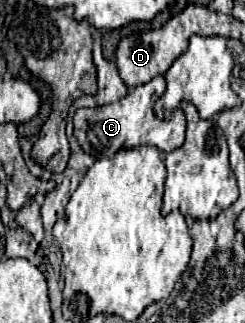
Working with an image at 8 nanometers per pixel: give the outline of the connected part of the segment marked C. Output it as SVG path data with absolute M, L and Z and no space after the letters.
M156 76L146 84L140 84L132 88L124 98L96 108L78 108L74 114L74 136L78 138L84 152L88 152L94 158L106 158L116 154L120 148L150 144L160 148L162 152L176 150L184 142L186 132L186 120L184 112L178 108L174 110L170 120L160 120L154 114L154 102L164 94L166 90L166 78Z

